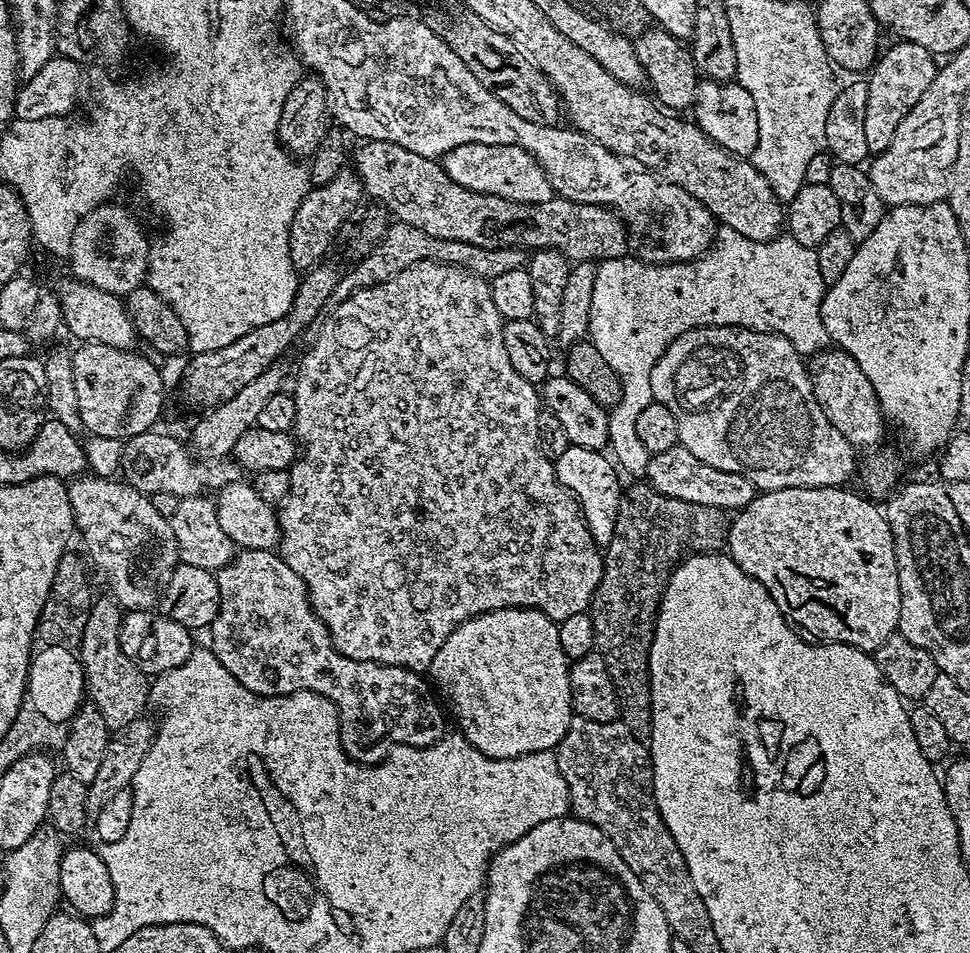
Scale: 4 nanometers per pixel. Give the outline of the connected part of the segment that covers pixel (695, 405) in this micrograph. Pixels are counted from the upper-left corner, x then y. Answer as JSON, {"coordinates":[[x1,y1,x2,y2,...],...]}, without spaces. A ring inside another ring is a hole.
{"coordinates":[[739,326,691,328,686,334,674,338,674,342,670,342,670,346,662,354,662,358,658,358,650,374,650,386,653,401,666,406,666,410,670,410,670,414,674,414,675,420,678,421,681,446,690,450,694,458,706,462,706,466,714,466,714,470,730,470,730,474,742,474,750,478,756,489,765,492,783,488,831,488,849,483,848,479,852,476,852,455,854,455,852,444,846,442,846,438,842,438,842,434,838,434,838,430,830,426,830,418,822,414,822,406,818,406,818,398,814,398,812,379,808,377,805,357,801,356,798,350,794,350,794,346,790,346,785,336,779,336,777,332,757,332,754,328]]}

